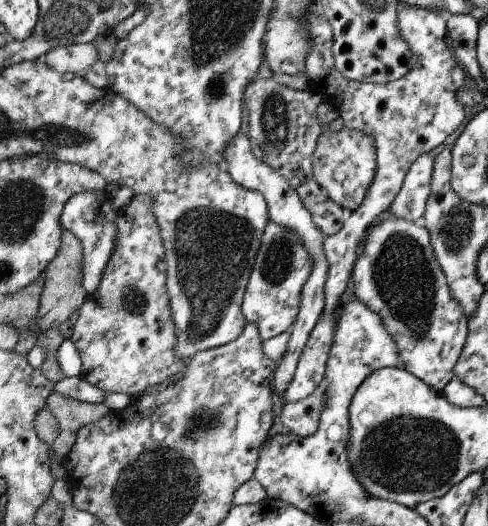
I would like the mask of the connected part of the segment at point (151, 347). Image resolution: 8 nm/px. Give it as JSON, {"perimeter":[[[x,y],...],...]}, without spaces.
{"perimeter":[[[135,194],[129,206],[123,206],[115,216],[117,224],[117,242],[114,254],[107,262],[102,282],[95,293],[90,293],[85,304],[79,310],[79,317],[73,326],[69,339],[70,346],[77,349],[82,360],[80,376],[89,384],[110,393],[125,393],[135,396],[147,388],[167,382],[177,372],[186,369],[184,361],[177,352],[177,332],[171,318],[170,298],[167,294],[165,243],[155,218],[152,195]]]}

